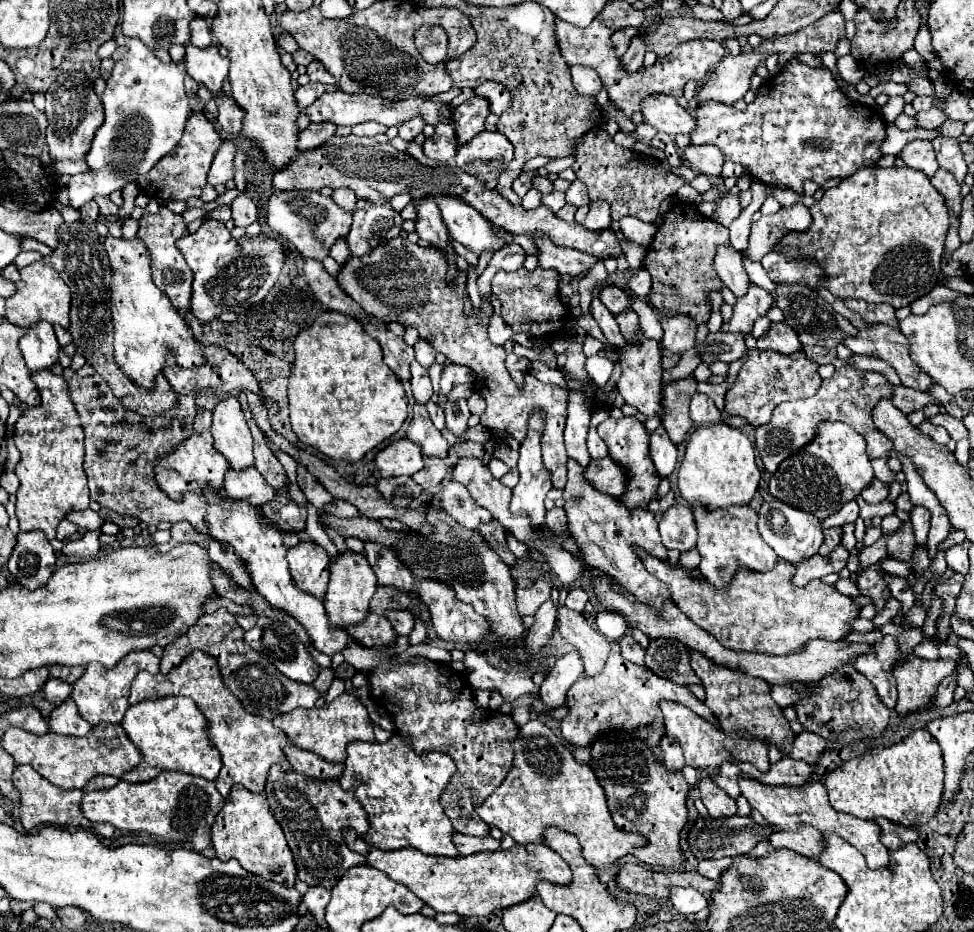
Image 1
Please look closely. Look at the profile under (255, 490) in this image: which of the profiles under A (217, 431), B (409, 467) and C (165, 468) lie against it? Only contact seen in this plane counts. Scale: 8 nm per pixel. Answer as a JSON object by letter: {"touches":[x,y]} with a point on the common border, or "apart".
{"A":{"touches":[241,470]},"B":"apart","C":{"touches":[224,478]}}

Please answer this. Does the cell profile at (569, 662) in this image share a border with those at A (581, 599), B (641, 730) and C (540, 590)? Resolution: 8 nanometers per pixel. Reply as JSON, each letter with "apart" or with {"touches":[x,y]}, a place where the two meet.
{"A":"apart","B":{"touches":[571,686]},"C":"apart"}

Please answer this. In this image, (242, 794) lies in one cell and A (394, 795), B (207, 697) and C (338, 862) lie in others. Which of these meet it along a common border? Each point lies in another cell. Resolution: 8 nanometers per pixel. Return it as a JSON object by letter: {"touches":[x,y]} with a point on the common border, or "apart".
{"A":"apart","B":{"touches":[245,788]},"C":{"touches":[283,833]}}

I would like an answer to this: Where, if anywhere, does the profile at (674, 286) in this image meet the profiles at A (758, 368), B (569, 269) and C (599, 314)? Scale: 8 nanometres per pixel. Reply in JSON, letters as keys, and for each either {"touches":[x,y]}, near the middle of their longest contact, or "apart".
{"A":"apart","B":"apart","C":"apart"}

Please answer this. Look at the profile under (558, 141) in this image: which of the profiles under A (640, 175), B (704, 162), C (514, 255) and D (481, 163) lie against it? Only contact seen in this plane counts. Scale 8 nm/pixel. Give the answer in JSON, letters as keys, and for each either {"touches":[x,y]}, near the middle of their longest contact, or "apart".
{"A":{"touches":[592,128]},"B":"apart","C":"apart","D":{"touches":[513,148]}}

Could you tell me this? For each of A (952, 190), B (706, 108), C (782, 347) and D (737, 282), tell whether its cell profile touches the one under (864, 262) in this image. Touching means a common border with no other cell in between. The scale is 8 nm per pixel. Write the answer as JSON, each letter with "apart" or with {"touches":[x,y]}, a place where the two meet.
{"A":{"touches":[939,194]},"B":{"touches":[858,170]},"C":"apart","D":"apart"}

